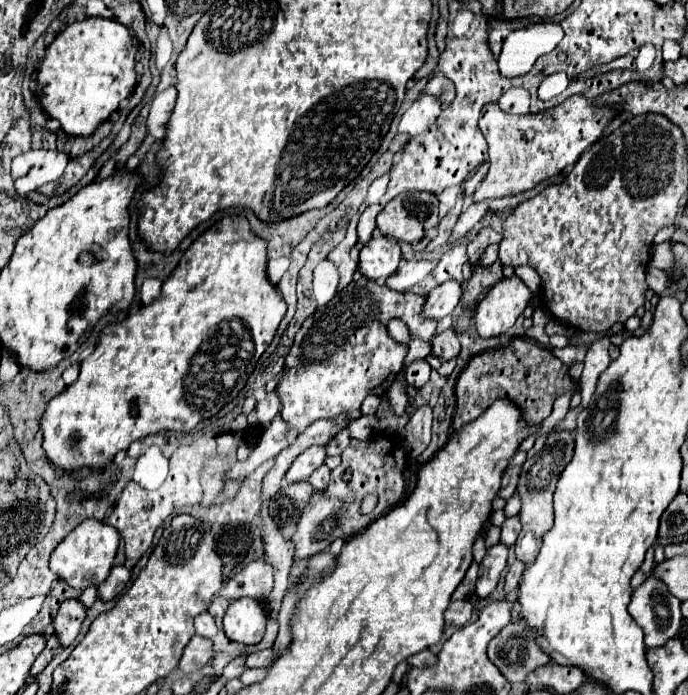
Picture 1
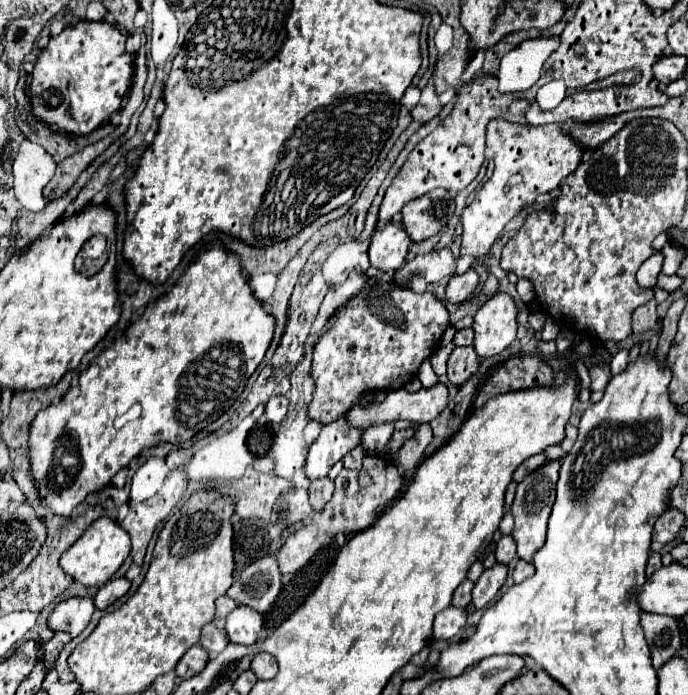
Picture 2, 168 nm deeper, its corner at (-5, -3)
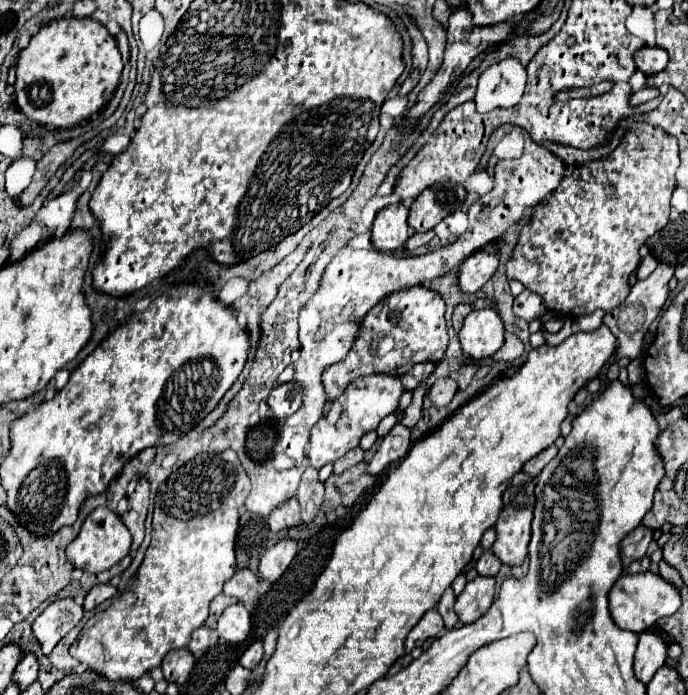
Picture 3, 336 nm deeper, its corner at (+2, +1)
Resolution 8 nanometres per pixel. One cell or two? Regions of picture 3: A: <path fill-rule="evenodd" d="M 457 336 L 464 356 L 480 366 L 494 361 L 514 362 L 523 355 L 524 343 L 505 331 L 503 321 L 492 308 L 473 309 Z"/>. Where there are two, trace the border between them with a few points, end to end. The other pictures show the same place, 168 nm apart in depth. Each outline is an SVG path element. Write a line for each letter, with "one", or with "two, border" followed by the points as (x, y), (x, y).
A: two, border (506, 332), (503, 337), (502, 346), (492, 356), (484, 358), (479, 362)

